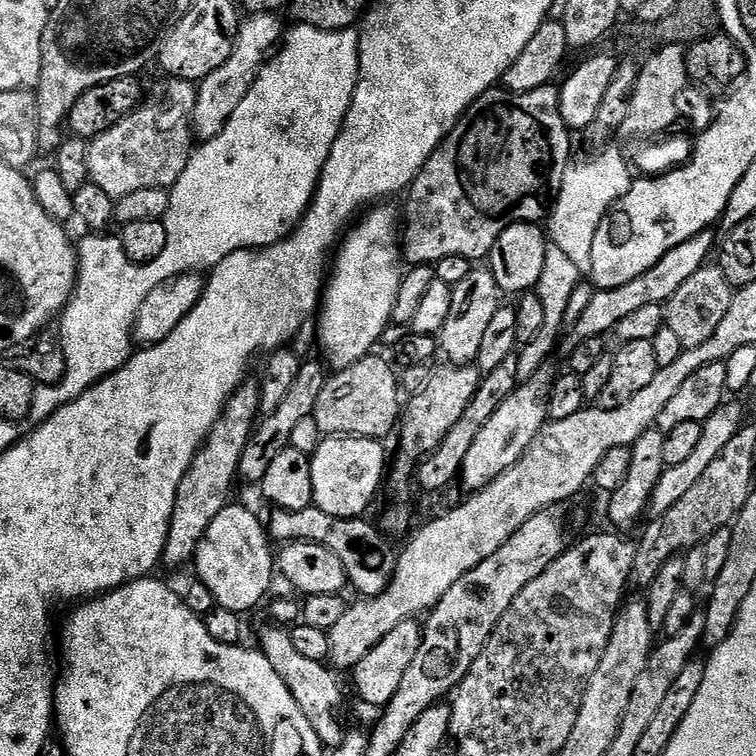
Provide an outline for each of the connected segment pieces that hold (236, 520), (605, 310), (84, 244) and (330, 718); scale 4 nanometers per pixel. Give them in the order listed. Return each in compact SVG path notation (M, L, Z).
M229 503L222 514L210 522L196 552L194 569L198 579L210 586L210 594L214 594L219 607L246 614L267 594L272 584L274 548L262 520L250 509L236 503Z
M712 230L699 232L694 238L690 238L690 242L682 242L682 246L674 246L674 250L670 250L670 254L657 260L653 268L646 269L641 276L634 278L634 282L626 282L626 286L596 290L593 298L590 299L590 306L586 307L582 316L575 324L571 325L570 332L574 338L573 341L589 340L595 336L611 333L618 321L627 318L629 314L634 314L634 310L642 310L642 306L667 304L668 299L674 294L678 294L678 289L690 277L698 274L698 270L709 263L708 255L711 254L712 247L714 247L714 252L718 244L718 236L716 240L714 233L715 231Z
M297 23L295 27L296 29L293 32L291 29L283 37L278 51L260 69L260 72L256 75L254 86L250 86L250 94L246 94L246 98L242 98L242 102L234 109L234 114L230 114L230 122L226 122L222 134L218 134L218 138L213 140L203 141L193 151L191 158L188 159L186 170L182 170L182 178L178 178L178 182L170 190L170 206L163 219L166 226L166 250L162 250L162 254L158 254L158 258L154 258L149 264L133 264L131 260L123 259L118 247L117 237L112 234L84 234L88 236L82 237L80 244L78 240L76 289L72 292L72 299L68 301L68 305L65 306L64 311L58 317L58 325L60 324L58 339L62 346L62 354L66 358L66 375L56 384L37 387L33 395L33 406L30 408L26 419L29 425L35 426L46 422L46 418L50 418L50 414L54 414L62 406L74 402L74 398L78 398L86 390L90 390L90 386L94 386L99 380L104 380L110 374L114 374L114 370L118 370L128 361L129 356L134 351L136 315L142 306L142 302L146 302L146 294L150 294L150 290L154 290L160 284L165 284L167 280L174 279L175 276L184 275L185 272L199 273L204 270L200 268L211 270L215 268L218 262L222 262L222 258L226 258L243 248L261 249L268 248L271 244L277 244L300 223L304 211L312 203L312 195L316 192L320 175L326 166L326 158L330 158L330 154L334 150L334 142L342 130L344 119L350 110L350 102L354 98L354 90L360 77L360 34L355 27L343 28L342 30L326 30L325 32L309 24Z
M271 626L260 636L259 651L264 653L264 657L278 670L278 678L290 690L294 702L298 702L298 710L306 714L306 722L314 726L314 734L318 734L321 744L325 749L331 750L339 746L344 740L346 724L340 721L340 716L336 711L340 708L340 684L336 681L337 673L331 667L310 662L297 650L292 641L292 633L284 626Z

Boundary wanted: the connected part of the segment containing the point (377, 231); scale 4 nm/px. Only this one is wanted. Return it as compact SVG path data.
M376 206L371 210L365 211L363 215L359 217L347 229L346 235L341 239L338 247L334 252L334 259L330 264L330 275L327 277L324 291L322 293L322 299L318 309L318 321L320 325L316 328L316 336L320 339L320 348L324 351L323 359L326 361L327 367L332 370L339 370L341 368L349 368L354 366L354 362L358 362L363 356L369 355L373 351L372 348L380 339L384 336L384 331L390 328L392 324L392 311L394 310L394 298L398 298L398 286L400 285L400 277L402 275L402 232L398 227L398 212L392 208L384 208L388 206Z

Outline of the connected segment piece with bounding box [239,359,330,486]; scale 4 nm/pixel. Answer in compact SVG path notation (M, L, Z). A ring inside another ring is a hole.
M305 359L301 363L292 389L288 391L286 398L278 406L278 410L267 413L253 427L252 439L249 440L240 463L239 479L241 481L249 480L252 486L260 485L262 478L266 478L266 469L273 464L274 458L278 454L282 454L282 450L289 448L290 438L294 435L298 422L302 422L305 418L310 418L314 414L314 410L318 406L318 397L322 395L322 386L326 386L330 375L329 369L319 359L317 360Z

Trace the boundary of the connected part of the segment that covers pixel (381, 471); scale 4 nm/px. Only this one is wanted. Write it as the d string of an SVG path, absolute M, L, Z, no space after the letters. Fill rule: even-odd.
M334 436L321 439L312 457L314 494L312 503L326 514L338 518L363 517L372 504L380 483L386 480L384 447L379 440L366 440L362 436Z

